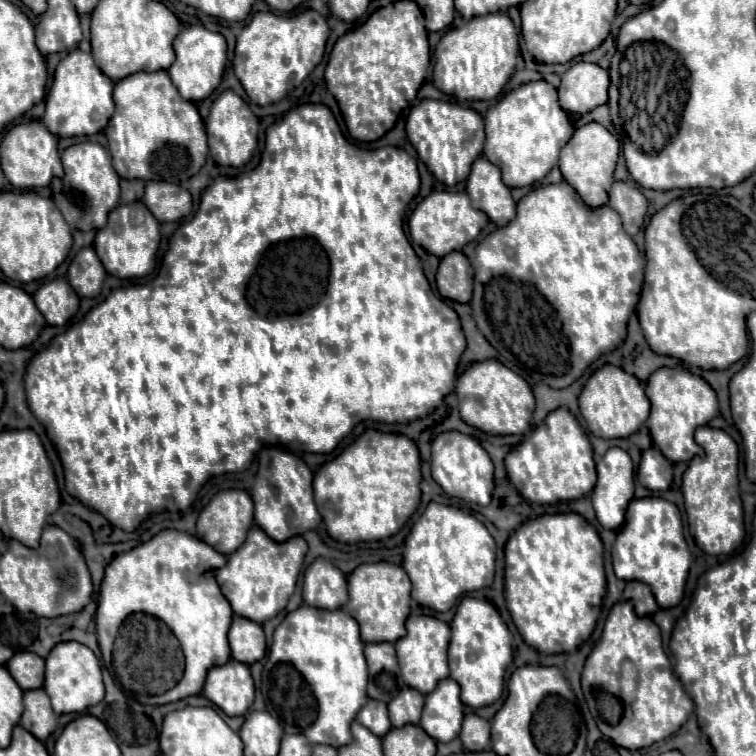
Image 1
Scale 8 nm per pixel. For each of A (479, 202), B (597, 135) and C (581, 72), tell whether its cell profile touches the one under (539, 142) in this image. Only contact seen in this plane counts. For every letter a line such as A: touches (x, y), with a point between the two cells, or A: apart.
A: touches (499, 168)
B: touches (564, 146)
C: touches (560, 104)

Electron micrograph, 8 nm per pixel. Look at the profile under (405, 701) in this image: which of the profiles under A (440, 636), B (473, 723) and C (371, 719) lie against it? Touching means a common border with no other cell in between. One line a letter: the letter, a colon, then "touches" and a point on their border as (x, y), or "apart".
A: touches (416, 689)
B: apart
C: touches (388, 715)

